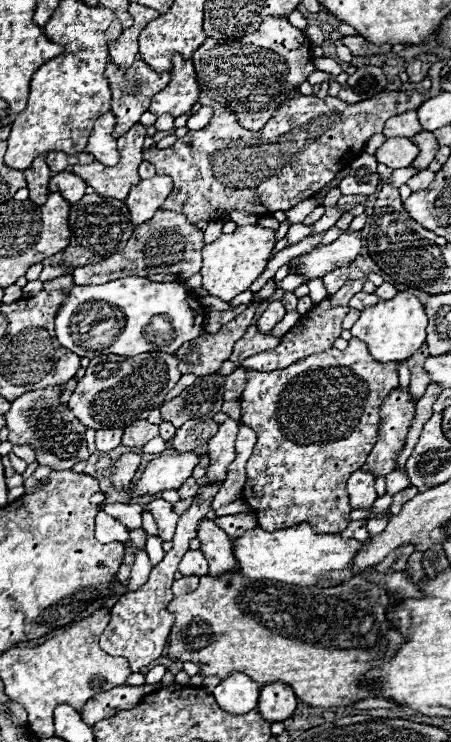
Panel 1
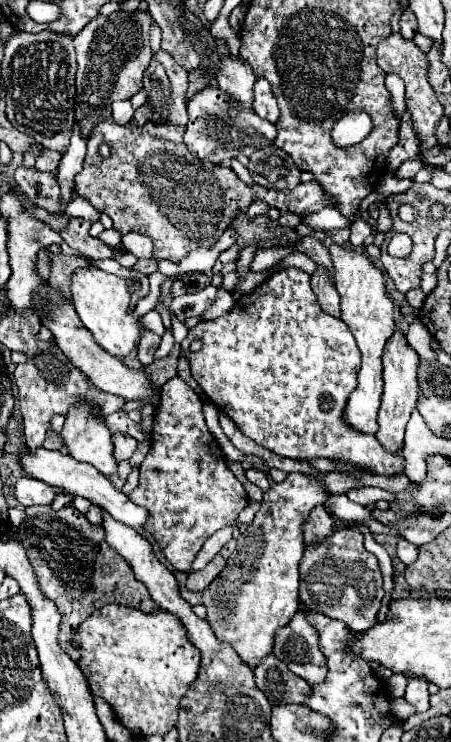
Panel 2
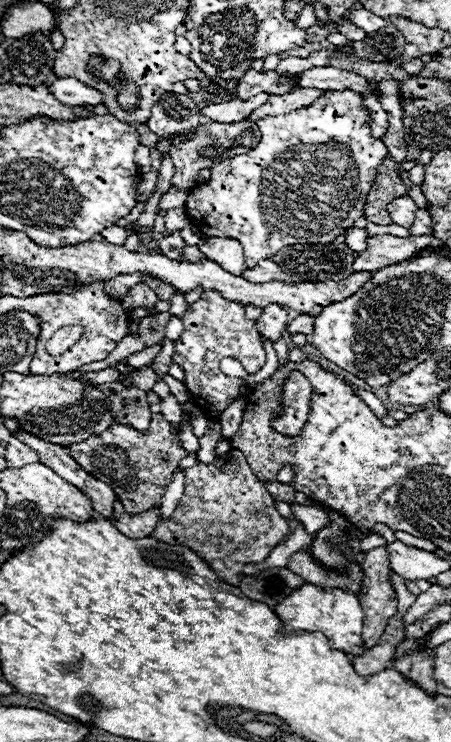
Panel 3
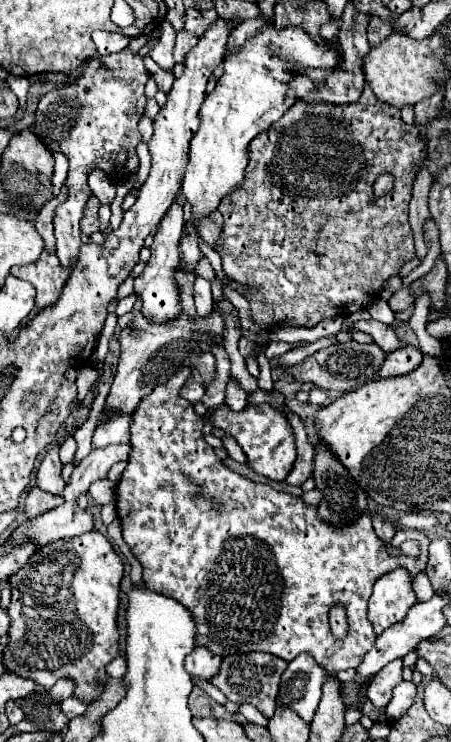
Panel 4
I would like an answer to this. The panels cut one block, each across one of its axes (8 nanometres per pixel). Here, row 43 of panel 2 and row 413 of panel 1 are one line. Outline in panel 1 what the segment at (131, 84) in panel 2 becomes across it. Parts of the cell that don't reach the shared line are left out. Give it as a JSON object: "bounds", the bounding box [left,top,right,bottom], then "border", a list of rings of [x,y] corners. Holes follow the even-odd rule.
{"bounds":[68,352,180,428],"border":[[[152,352],[138,354],[134,358],[116,354],[96,356],[90,360],[86,376],[78,382],[68,408],[88,428],[126,428],[136,420],[146,420],[154,408],[160,408],[166,394],[176,386],[180,376],[178,358],[174,354]]]}

